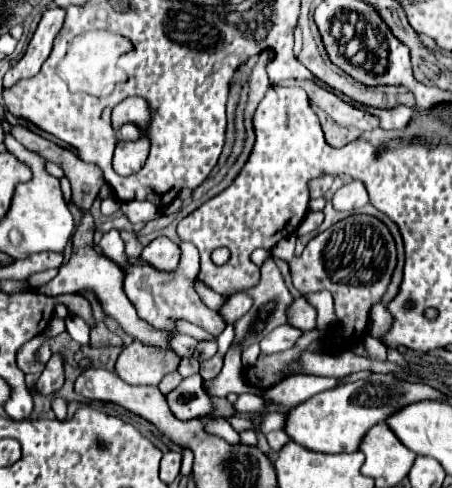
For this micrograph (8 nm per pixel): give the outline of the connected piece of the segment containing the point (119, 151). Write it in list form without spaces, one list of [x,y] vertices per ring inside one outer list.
[[[149,139],[119,143],[113,157],[113,169],[119,175],[133,175],[141,171],[141,167],[145,165],[147,153],[149,153]]]

